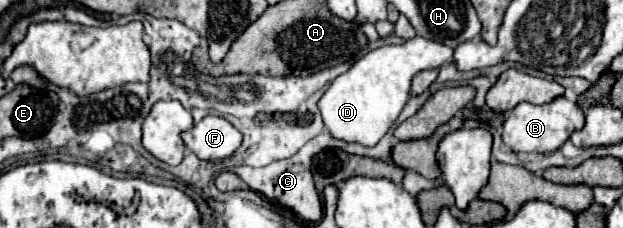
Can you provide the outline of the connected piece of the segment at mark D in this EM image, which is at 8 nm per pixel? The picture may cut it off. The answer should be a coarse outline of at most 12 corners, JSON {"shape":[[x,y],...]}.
{"shape":[[423,37],[381,45],[319,99],[335,139],[377,145],[415,73],[451,47]]}

